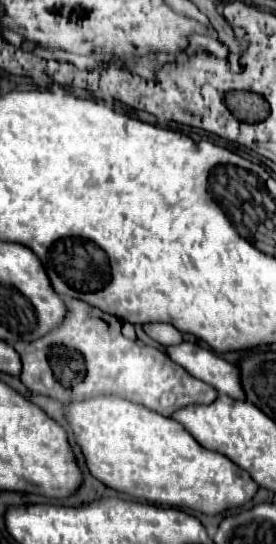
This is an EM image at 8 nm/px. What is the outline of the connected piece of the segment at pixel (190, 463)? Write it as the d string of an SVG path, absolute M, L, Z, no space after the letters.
M94 396L86 402L66 404L66 416L74 430L76 442L82 446L82 452L86 456L86 464L92 476L104 482L106 486L122 494L128 494L136 500L162 504L162 506L174 506L174 508L190 508L190 510L214 516L224 510L244 506L258 492L258 484L250 478L246 470L230 462L224 454L218 454L200 446L180 422L160 416L140 404L132 404L116 396Z

